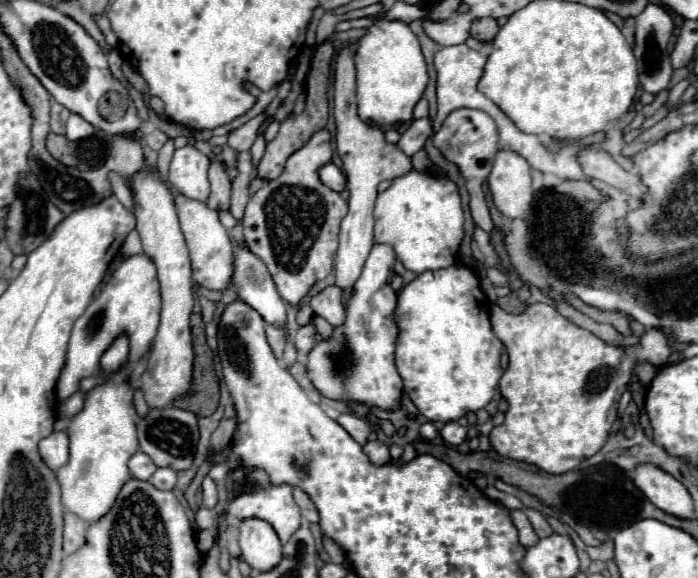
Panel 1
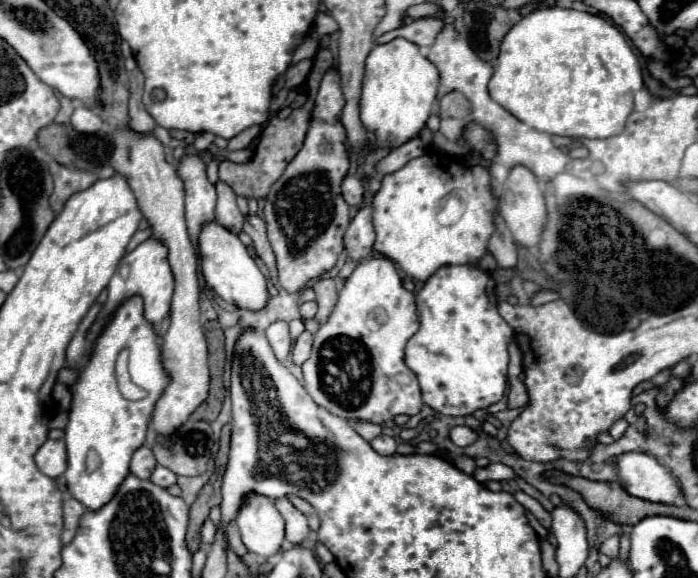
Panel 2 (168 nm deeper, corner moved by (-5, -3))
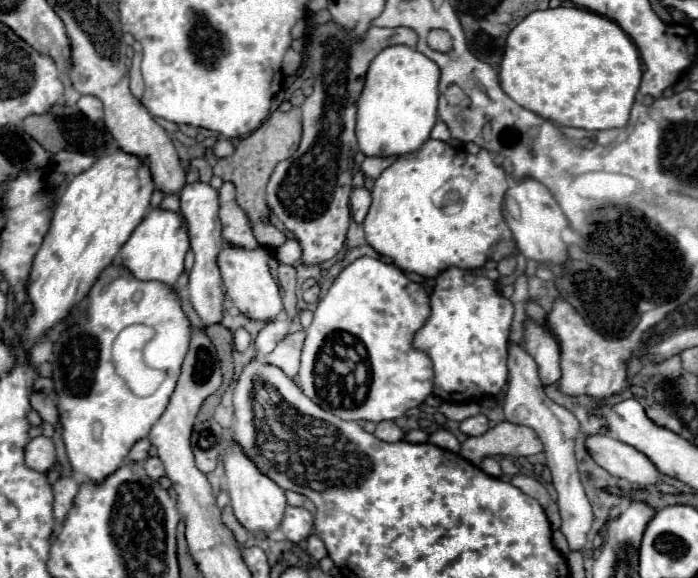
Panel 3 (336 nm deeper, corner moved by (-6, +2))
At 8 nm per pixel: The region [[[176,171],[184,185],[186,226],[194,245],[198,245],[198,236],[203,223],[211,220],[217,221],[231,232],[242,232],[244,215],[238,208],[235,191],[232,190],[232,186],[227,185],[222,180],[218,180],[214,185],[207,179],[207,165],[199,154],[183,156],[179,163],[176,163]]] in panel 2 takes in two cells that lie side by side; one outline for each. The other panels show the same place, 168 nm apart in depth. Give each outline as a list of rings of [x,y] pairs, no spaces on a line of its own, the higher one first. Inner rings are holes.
[[[198,154],[185,155],[176,163],[177,175],[183,181],[185,219],[188,234],[194,245],[198,245],[201,226],[214,220],[216,188],[207,178],[207,165]]]
[[[218,180],[215,184],[215,188],[217,198],[214,220],[231,232],[242,232],[244,215],[238,208],[236,202],[237,195],[235,191],[232,190],[232,186],[227,185],[222,180]]]

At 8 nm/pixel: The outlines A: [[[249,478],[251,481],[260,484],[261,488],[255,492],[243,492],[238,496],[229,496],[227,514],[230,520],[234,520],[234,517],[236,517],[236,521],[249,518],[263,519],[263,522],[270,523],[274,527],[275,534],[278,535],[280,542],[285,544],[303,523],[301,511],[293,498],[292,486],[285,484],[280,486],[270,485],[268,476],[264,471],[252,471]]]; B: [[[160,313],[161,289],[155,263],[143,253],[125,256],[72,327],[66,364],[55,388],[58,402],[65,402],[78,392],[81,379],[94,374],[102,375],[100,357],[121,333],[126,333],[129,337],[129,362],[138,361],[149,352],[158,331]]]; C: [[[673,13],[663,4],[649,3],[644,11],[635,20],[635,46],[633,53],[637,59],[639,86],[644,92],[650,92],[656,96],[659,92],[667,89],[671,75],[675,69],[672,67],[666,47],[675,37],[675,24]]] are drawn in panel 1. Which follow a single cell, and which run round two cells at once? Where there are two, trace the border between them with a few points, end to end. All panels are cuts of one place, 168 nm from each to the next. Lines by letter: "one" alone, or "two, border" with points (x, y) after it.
A: one
B: one
C: one

